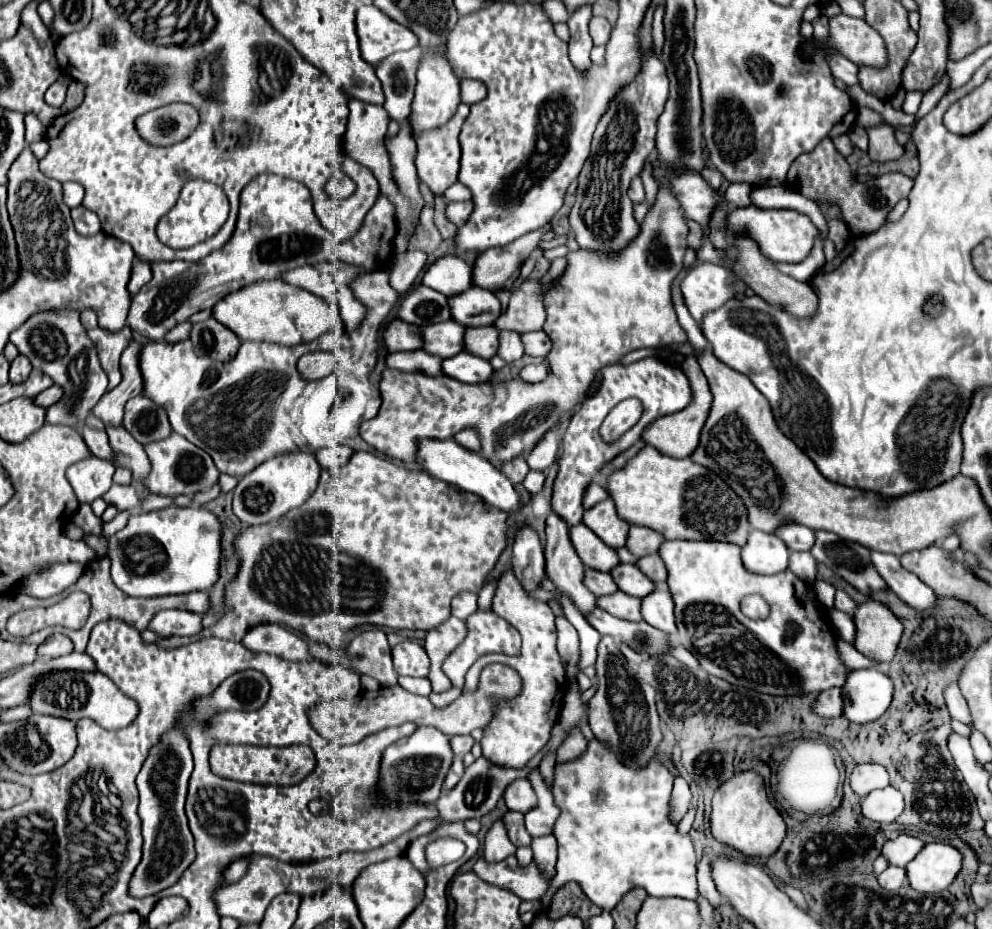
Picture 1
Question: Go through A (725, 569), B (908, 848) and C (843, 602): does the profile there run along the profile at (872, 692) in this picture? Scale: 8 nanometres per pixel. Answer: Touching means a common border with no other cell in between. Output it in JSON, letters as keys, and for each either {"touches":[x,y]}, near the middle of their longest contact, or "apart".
{"A":{"touches":[845,678]},"B":"apart","C":"apart"}

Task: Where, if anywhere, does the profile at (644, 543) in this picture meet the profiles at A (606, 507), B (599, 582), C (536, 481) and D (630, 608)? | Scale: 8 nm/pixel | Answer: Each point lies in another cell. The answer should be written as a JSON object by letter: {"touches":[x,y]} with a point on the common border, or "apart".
{"A":{"touches":[627,535]},"B":"apart","C":"apart","D":"apart"}

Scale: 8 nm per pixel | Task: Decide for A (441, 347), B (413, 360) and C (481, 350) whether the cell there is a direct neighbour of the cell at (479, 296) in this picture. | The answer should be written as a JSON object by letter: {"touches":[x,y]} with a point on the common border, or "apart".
{"A":{"touches":[457,322]},"B":"apart","C":{"touches":[478,326]}}

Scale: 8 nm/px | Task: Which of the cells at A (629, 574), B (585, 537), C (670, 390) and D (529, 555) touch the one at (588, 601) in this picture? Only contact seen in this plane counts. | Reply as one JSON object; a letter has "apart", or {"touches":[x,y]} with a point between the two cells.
{"A":"apart","B":{"touches":[574,548]},"C":{"touches":[561,517]},"D":{"touches":[544,558]}}

